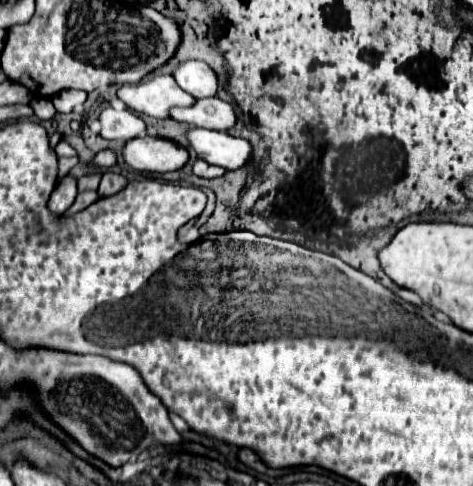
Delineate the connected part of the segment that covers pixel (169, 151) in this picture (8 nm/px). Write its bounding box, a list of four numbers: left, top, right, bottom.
[123,138,189,172]

